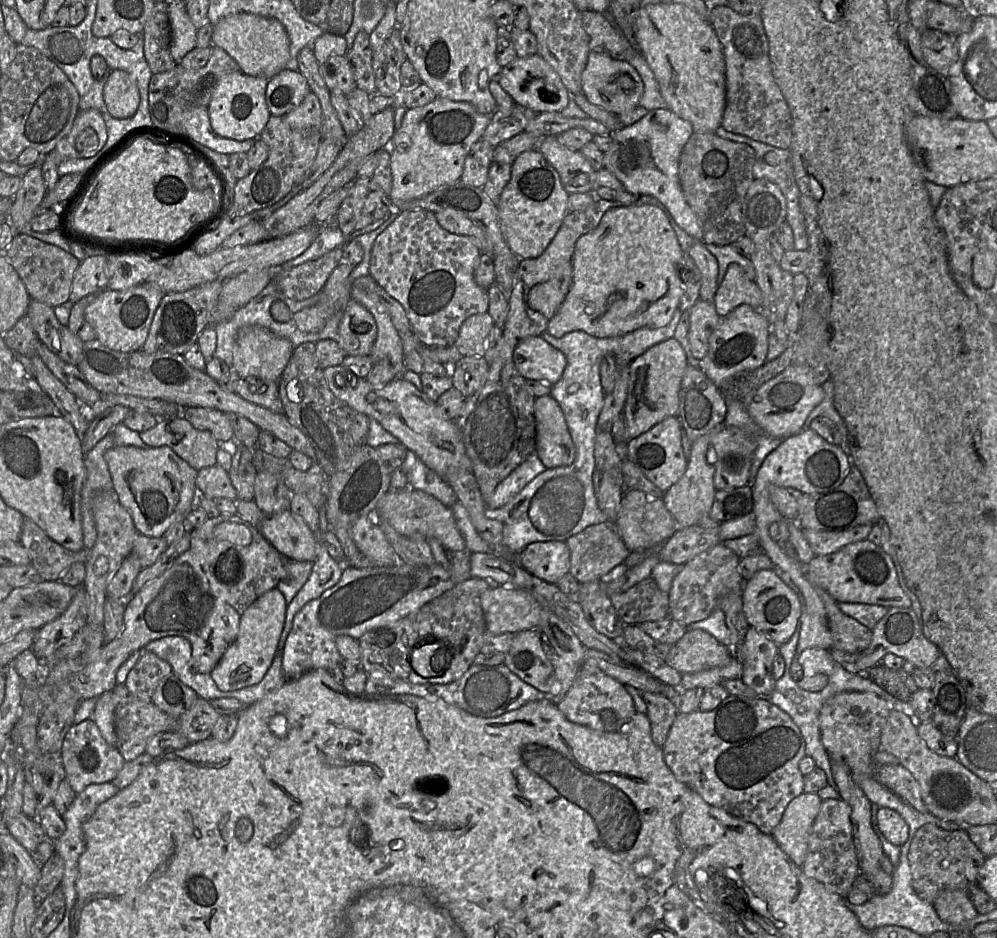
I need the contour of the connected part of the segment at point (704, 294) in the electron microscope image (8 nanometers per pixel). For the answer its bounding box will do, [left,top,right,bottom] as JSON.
[687,240,718,302]

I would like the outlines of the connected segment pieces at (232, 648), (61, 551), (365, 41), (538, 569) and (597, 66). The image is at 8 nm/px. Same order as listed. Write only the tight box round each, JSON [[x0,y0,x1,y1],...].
[[210,587,287,692],[20,518,90,581],[346,31,377,96],[515,541,570,584],[582,50,643,116]]

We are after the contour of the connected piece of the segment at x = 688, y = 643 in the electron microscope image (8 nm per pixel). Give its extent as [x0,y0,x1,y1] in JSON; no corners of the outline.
[665,628,731,674]

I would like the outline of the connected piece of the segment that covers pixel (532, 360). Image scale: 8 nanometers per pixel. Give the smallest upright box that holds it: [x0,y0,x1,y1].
[513,336,566,385]

